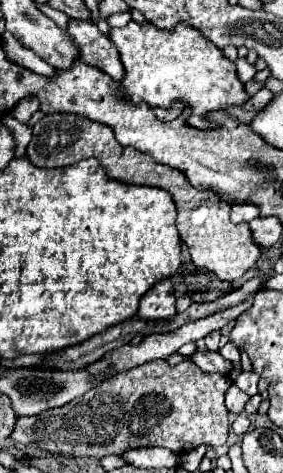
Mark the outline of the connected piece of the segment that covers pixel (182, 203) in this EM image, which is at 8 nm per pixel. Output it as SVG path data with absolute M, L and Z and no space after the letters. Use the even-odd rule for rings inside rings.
M45 114L35 126L33 126L33 140L27 148L27 158L39 166L39 168L59 168L75 164L83 158L97 158L101 162L101 168L105 174L113 180L125 182L125 184L149 184L167 190L173 196L173 202L177 206L177 230L181 234L181 240L187 244L191 260L195 266L207 268L209 272L217 274L221 280L233 282L239 280L247 270L255 266L255 262L261 258L263 248L253 242L251 230L247 224L233 224L229 220L231 206L221 200L211 200L209 190L197 190L189 184L189 180L183 176L181 170L157 164L151 160L145 152L139 152L135 148L119 146L115 140L115 134L109 126L85 120L81 116L73 114ZM57 116L63 116L59 122ZM69 130L67 142L61 142L61 132ZM73 130L73 134L71 134Z

